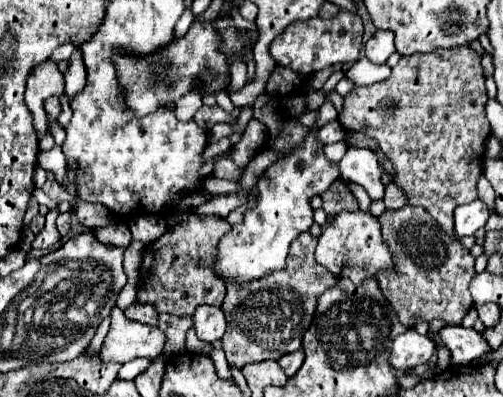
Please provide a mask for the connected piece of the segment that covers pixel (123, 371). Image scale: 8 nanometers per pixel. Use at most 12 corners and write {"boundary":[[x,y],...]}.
{"boundary":[[137,358],[119,368],[121,380],[133,380],[151,364],[147,358]]}

